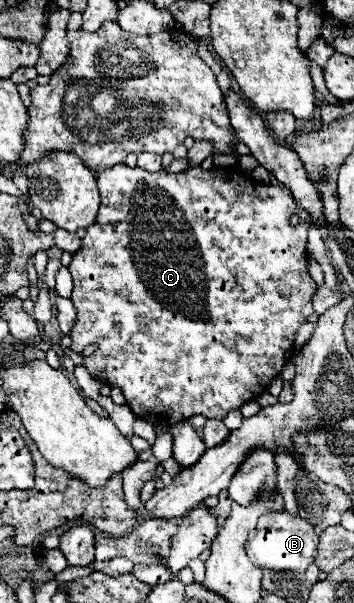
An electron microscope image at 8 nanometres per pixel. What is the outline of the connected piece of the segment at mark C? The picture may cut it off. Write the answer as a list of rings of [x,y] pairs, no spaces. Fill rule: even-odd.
[[[117,164],[117,168],[107,168],[105,172],[99,172],[97,184],[101,190],[99,214],[95,218],[95,224],[87,228],[83,246],[79,252],[73,254],[73,262],[69,266],[75,282],[71,300],[77,308],[77,324],[71,332],[71,350],[81,354],[87,346],[95,346],[95,350],[85,356],[85,368],[89,370],[89,374],[103,384],[119,386],[137,418],[163,426],[177,424],[195,414],[221,420],[229,410],[241,408],[241,404],[263,394],[271,380],[279,376],[283,366],[291,360],[295,334],[307,322],[307,316],[313,314],[311,298],[317,290],[317,284],[307,272],[305,244],[311,218],[307,212],[297,208],[297,202],[293,200],[289,188],[279,184],[257,184],[257,180],[245,176],[245,172],[237,172],[237,168],[201,170],[197,166],[179,174],[167,174],[165,170],[149,174],[141,168],[129,168],[125,164]],[[293,214],[303,218],[297,226],[291,224]]]

